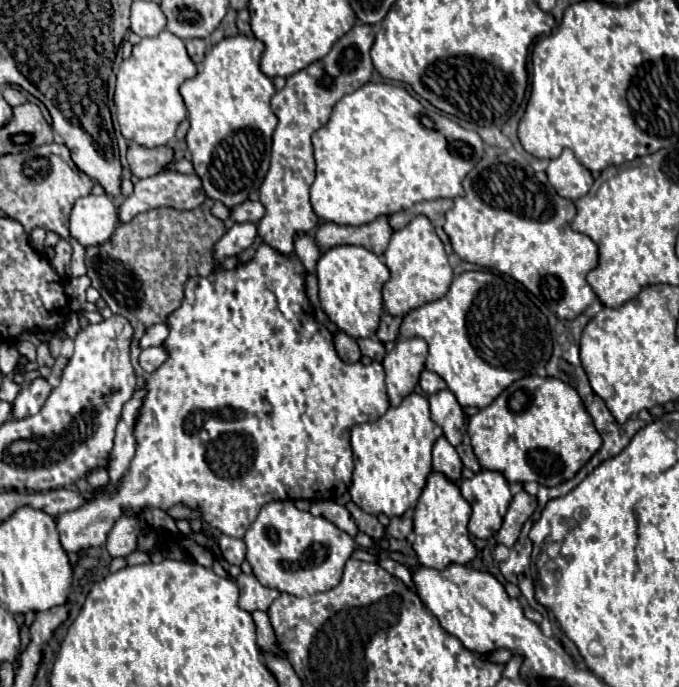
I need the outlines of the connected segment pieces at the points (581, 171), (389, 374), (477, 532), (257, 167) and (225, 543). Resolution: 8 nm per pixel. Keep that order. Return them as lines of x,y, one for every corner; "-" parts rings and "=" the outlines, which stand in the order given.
564,150
558,158
550,160
546,174
558,196
564,196
568,200
582,198
594,182
590,170
586,170
570,150
=
422,338
400,340
394,350
384,358
382,366
386,370
386,390
390,406
400,404
408,394
414,392
420,372
424,370
428,346
=
482,470
474,478
464,479
459,487
472,508
468,523
470,534
480,540
492,538
500,530
512,500
508,482
500,472
=
238,34
238,36
224,38
206,52
204,62
200,64
200,72
180,86
180,94
188,108
190,130
186,134
186,144
192,154
194,170
202,178
206,196
224,202
228,208
234,208
236,204
248,200
250,192
258,192
270,166
270,146
272,146
272,134
278,124
278,118
270,108
270,100
276,92
274,84
260,70
262,52
264,52
264,44
252,36
=
222,534
220,540
218,540
218,544
220,544
222,556
226,558
228,564
236,564
236,566
240,566
242,560
246,558
246,546
244,546
242,540
238,540
238,538
230,538
230,536
224,536
224,534

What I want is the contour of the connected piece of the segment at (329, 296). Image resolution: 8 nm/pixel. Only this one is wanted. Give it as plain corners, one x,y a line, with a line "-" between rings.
336,246
320,256
316,274
326,316
352,338
372,338
382,314
382,286
390,278
388,266
362,246

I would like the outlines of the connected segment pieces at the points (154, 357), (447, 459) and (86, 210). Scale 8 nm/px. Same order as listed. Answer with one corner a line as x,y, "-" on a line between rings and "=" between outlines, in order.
154,346
154,348
146,348
140,354
140,366
146,374
154,372
156,368
160,368
160,364
166,360
166,350
162,346
=
440,436
432,448
432,466
436,472
446,474
450,480
454,480
454,482
460,480
462,462
460,462
454,446
444,436
=
104,196
78,198
70,214
70,234
86,248
92,244
104,244
110,240
118,224
118,212
114,202

